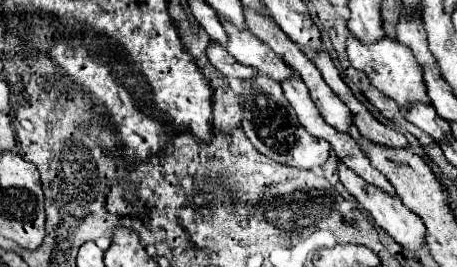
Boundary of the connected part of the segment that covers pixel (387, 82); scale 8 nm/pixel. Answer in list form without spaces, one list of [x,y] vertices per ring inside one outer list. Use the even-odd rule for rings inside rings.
[[[353,35],[347,39],[347,55],[351,65],[365,73],[369,81],[387,97],[391,97],[401,111],[407,111],[413,103],[425,103],[431,105],[431,99],[427,97],[427,87],[423,85],[423,69],[419,69],[419,63],[415,61],[411,49],[407,45],[393,41],[393,39],[381,39],[379,43],[373,45],[361,45]]]

